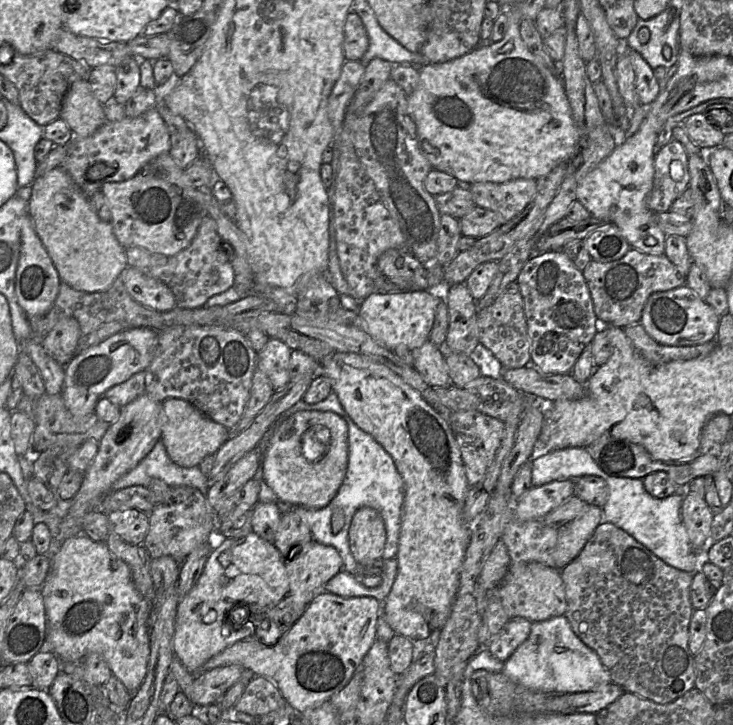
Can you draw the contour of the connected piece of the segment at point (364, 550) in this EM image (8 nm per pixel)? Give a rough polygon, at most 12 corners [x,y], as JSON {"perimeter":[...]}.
{"perimeter":[[371,507],[351,521],[349,547],[355,561],[382,559],[386,528]]}

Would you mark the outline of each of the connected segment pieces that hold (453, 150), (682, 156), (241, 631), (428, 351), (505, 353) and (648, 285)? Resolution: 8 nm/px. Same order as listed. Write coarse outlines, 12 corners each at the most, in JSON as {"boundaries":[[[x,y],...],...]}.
{"boundaries":[[[505,36],[419,68],[422,154],[470,186],[573,166],[563,82]],[[675,139],[656,151],[652,212],[669,212],[689,187],[688,156]],[[254,532],[212,549],[181,597],[174,655],[191,674],[289,593]],[[428,340],[411,352],[429,386],[451,384],[445,356]],[[517,280],[477,312],[479,343],[503,368],[532,366]],[[634,248],[582,273],[599,323],[640,322],[650,295],[686,284]]]}

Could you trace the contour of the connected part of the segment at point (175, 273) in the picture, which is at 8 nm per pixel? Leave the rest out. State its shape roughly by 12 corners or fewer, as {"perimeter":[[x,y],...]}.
{"perimeter":[[209,215],[189,246],[164,256],[126,248],[128,266],[165,283],[176,306],[201,308],[234,285]]}

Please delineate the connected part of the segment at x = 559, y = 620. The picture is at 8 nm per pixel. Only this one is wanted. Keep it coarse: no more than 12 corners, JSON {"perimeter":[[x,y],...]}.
{"perimeter":[[565,615],[532,623],[500,672],[544,694],[612,683]]}

